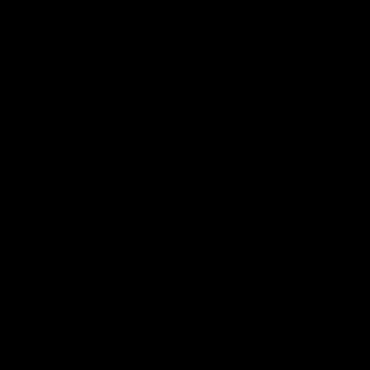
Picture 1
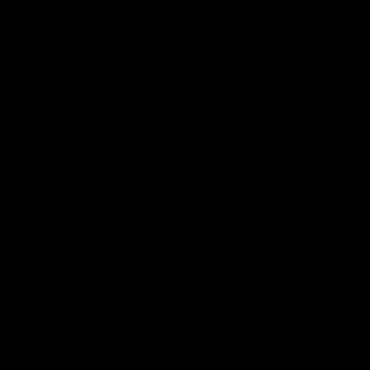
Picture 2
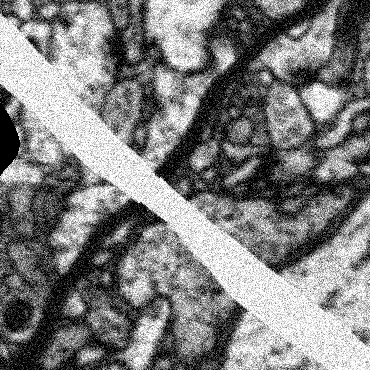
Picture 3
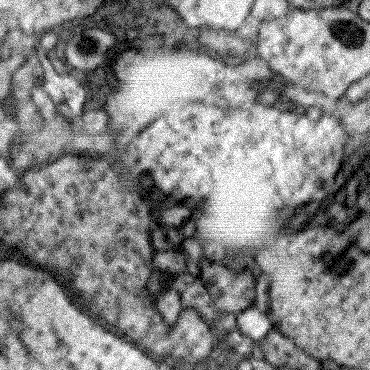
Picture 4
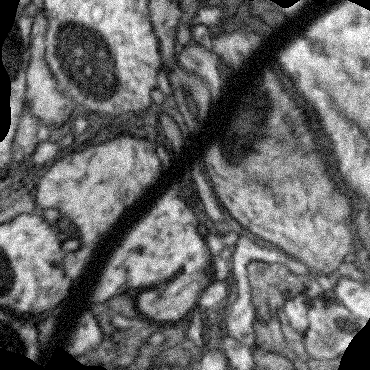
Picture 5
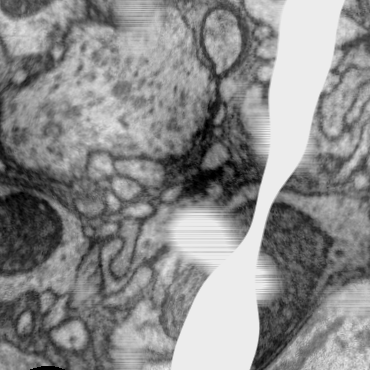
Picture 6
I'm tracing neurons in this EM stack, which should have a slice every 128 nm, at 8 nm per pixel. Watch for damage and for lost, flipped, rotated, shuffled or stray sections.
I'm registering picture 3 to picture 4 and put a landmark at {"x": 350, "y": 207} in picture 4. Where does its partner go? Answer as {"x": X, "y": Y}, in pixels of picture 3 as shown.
{"x": 231, "y": 7}

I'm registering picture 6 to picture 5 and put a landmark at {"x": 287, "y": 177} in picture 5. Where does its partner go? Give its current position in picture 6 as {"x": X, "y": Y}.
{"x": 300, "y": 259}

